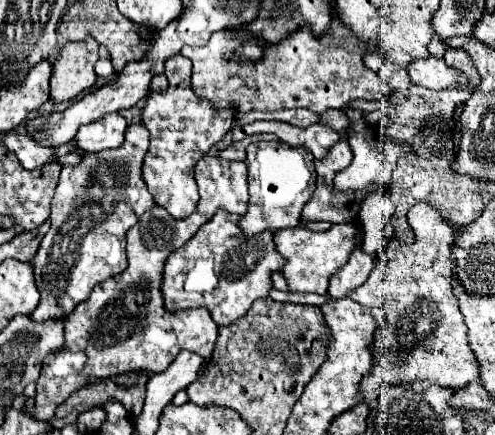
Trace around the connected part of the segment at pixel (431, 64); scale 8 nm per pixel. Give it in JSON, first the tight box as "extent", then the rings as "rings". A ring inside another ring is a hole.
{"extent":[407,56,469,90],"rings":[[[435,56],[411,62],[407,72],[409,72],[413,84],[425,86],[429,90],[445,90],[449,86],[467,86],[469,84],[469,78],[463,72],[447,66],[443,58],[435,58]]]}

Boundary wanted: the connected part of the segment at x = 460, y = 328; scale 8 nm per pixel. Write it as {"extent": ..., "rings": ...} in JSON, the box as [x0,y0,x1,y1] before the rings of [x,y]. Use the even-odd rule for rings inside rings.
{"extent":[347,204,479,406],"rings":[[[415,204],[407,212],[407,220],[409,226],[415,230],[415,244],[407,246],[405,242],[391,238],[385,248],[385,262],[379,260],[371,270],[369,278],[365,280],[365,284],[347,294],[347,298],[363,306],[385,306],[385,322],[375,330],[375,338],[371,344],[375,368],[359,384],[359,394],[363,396],[363,402],[367,406],[373,406],[379,394],[383,390],[389,390],[391,386],[431,380],[441,386],[461,388],[469,382],[479,380],[479,362],[475,360],[475,354],[467,344],[467,326],[457,308],[457,298],[453,296],[451,290],[455,266],[451,258],[451,244],[455,242],[455,230],[449,224],[445,224],[443,216],[439,216],[439,212],[435,212],[429,204]]]}

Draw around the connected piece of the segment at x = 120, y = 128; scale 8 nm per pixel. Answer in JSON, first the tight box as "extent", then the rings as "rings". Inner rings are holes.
{"extent":[75,114,127,154],"rings":[[[111,114],[103,118],[103,122],[81,126],[75,136],[75,144],[79,146],[79,150],[87,154],[119,148],[125,140],[125,130],[127,130],[125,118],[121,114]]]}

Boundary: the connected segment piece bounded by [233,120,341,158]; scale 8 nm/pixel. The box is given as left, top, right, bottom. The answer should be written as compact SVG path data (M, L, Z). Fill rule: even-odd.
M259 120L259 122L251 122L245 126L233 128L233 142L239 142L239 140L243 140L251 134L259 134L259 132L275 134L277 138L281 138L289 146L305 146L307 150L313 152L315 158L323 158L327 154L327 150L341 138L341 134L333 132L325 124L311 124L309 128L297 128L287 122Z

